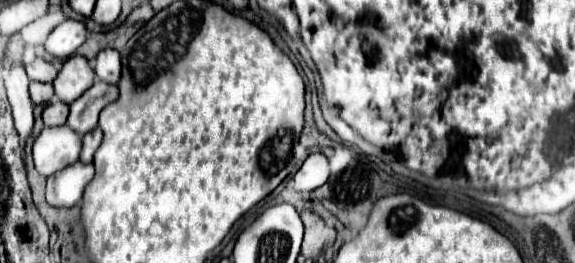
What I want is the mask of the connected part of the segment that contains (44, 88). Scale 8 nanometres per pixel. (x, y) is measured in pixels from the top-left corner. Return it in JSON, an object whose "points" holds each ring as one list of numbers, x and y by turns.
{"points":[[30,83,30,97,34,103,50,103,54,99,52,83]]}

